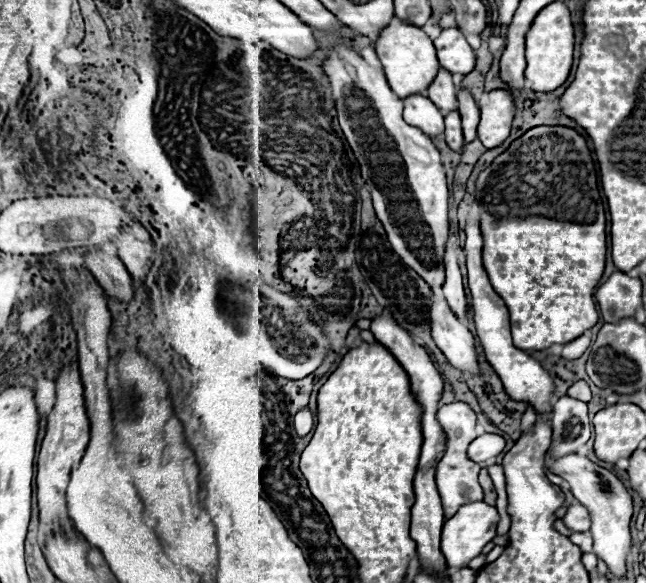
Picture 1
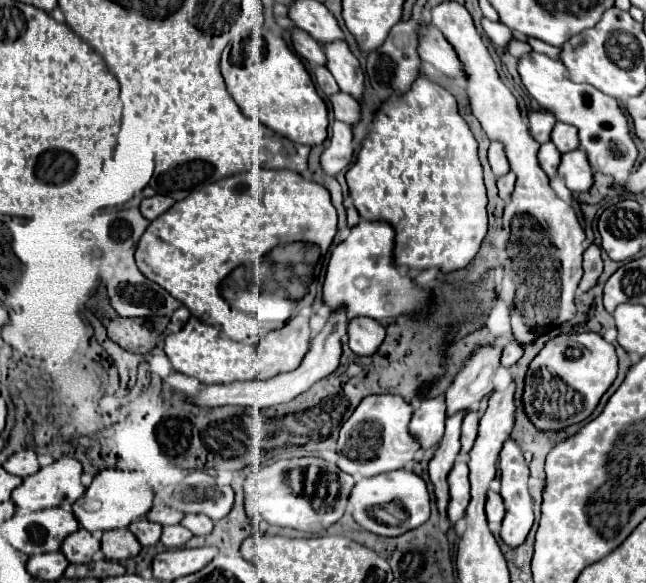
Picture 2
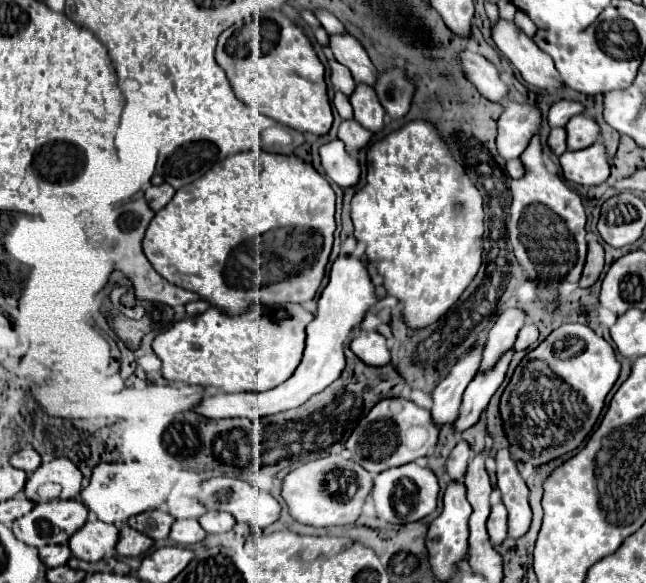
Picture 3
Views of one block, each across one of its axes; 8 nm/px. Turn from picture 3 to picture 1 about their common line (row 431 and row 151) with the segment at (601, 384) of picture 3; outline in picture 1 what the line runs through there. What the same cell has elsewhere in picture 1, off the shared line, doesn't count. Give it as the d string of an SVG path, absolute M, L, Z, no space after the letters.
M534 126L530 128L526 134L522 134L520 138L516 138L510 148L500 154L486 170L480 172L478 180L476 180L476 192L474 196L478 196L478 204L480 204L480 232L482 232L482 262L484 268L488 272L488 278L494 286L494 290L498 292L498 296L504 298L508 310L510 310L510 322L512 322L512 338L514 338L514 346L532 352L532 350L546 350L554 344L566 344L576 340L578 336L582 336L586 330L590 330L596 322L598 322L598 310L594 304L594 292L596 286L602 278L604 272L604 258L606 258L606 232L604 232L604 202L600 196L600 188L598 188L598 168L596 162L592 158L592 150L586 142L586 138L576 132L574 128L566 128L566 126Z

